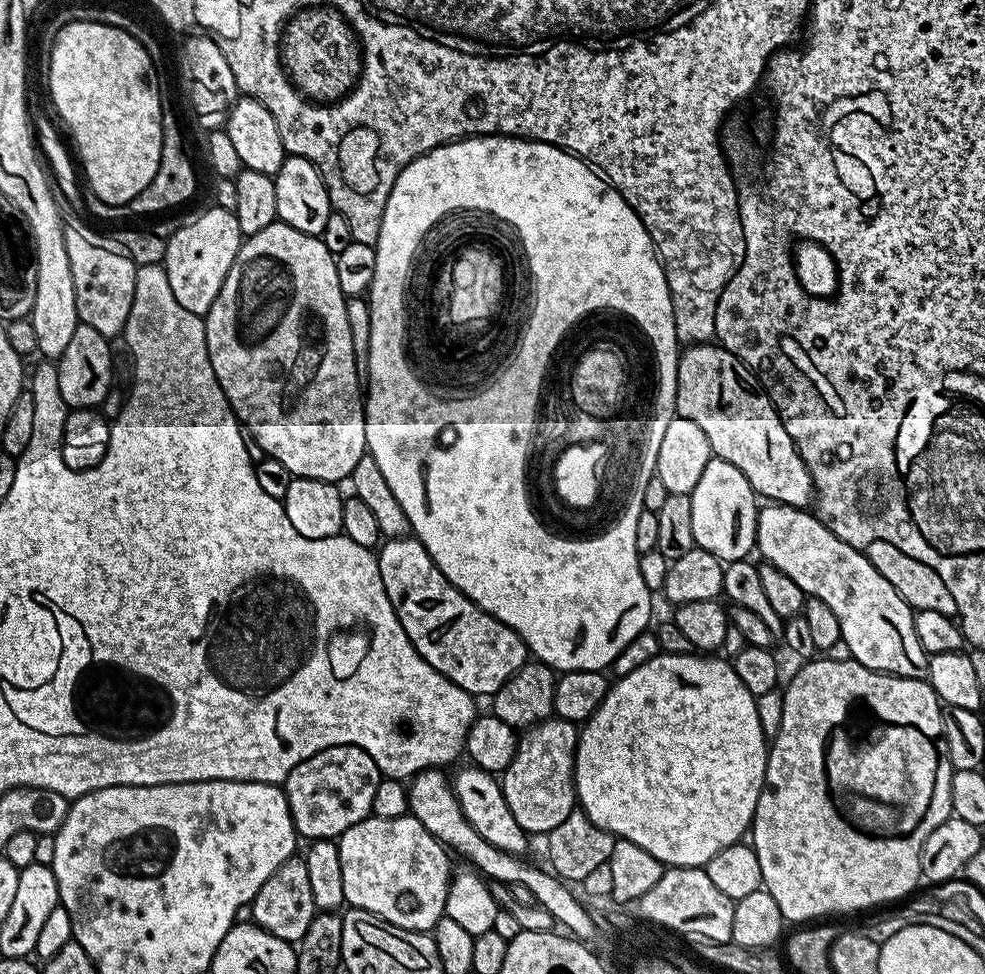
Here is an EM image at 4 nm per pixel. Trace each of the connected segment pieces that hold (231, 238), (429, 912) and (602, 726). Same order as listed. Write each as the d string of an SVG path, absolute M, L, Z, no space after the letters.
M209 206L201 216L182 225L172 237L169 235L164 245L163 266L166 278L170 278L170 290L174 290L174 298L178 298L178 306L186 306L190 314L204 317L210 306L214 306L214 298L218 298L218 290L222 290L230 266L234 266L241 243L236 213L215 206Z
M411 814L398 818L378 818L371 815L368 819L350 826L350 830L340 835L338 843L345 905L366 910L379 920L404 928L408 932L431 933L436 923L445 915L446 894L449 884L452 883L454 867L448 861L449 849L433 837L422 822Z
M661 654L650 658L646 666L638 666L638 670L630 670L630 674L619 677L609 687L606 698L594 710L589 720L585 720L576 738L576 761L574 762L574 782L576 783L576 799L579 811L586 813L590 822L602 830L612 833L621 840L634 842L634 846L642 846L646 854L654 854L666 866L674 868L704 868L718 850L737 843L740 836L749 831L754 818L754 810L758 806L760 792L764 789L764 775L768 761L769 741L762 730L762 722L758 722L758 706L756 697L742 686L742 678L727 659L716 654L689 654L686 656L670 656Z

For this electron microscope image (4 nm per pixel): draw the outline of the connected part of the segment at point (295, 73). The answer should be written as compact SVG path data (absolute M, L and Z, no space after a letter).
M324 6L297 11L284 25L280 62L292 85L313 102L343 100L360 78L362 49L352 25L335 10Z

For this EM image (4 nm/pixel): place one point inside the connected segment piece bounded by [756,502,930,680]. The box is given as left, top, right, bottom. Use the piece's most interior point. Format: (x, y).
(878, 625)

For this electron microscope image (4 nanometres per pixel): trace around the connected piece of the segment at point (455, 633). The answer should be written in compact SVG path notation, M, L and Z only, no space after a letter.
M411 535L400 540L385 539L379 545L376 561L382 574L382 586L386 586L386 598L390 598L390 606L394 606L398 622L402 622L402 630L406 630L418 654L422 654L422 658L430 662L430 666L434 666L434 670L438 670L450 682L462 686L462 690L472 693L476 698L491 697L529 659L529 650L520 635L510 630L510 626L506 626L498 618L486 614L486 610L470 602L470 598L462 594L462 590L452 585L446 574L438 570L434 558L430 558L426 546L422 546L420 540Z

